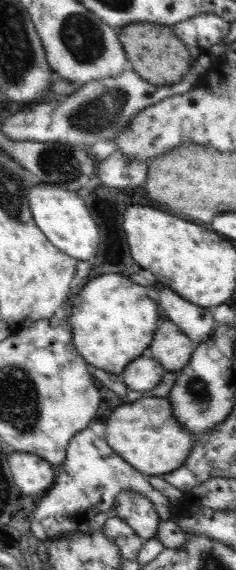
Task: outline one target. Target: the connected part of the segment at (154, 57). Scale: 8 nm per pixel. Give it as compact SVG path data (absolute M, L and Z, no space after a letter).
M132 23L121 27L117 35L136 74L140 74L150 84L174 84L189 72L192 65L195 65L195 58L169 26L158 23Z

